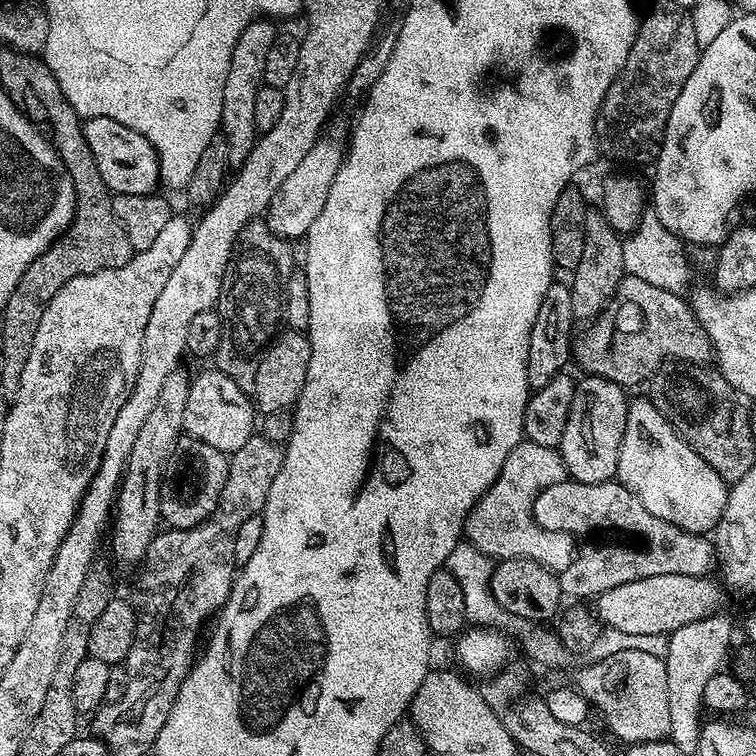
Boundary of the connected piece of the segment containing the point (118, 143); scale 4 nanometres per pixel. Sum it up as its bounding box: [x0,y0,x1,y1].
[83,116,161,195]

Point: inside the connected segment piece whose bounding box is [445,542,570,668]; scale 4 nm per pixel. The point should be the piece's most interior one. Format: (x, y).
(474, 570)

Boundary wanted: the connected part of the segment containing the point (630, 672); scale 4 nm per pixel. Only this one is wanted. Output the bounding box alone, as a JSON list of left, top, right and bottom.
[575,650,670,745]

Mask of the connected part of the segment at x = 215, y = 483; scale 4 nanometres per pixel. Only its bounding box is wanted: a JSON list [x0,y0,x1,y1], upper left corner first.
[160,438,229,529]

